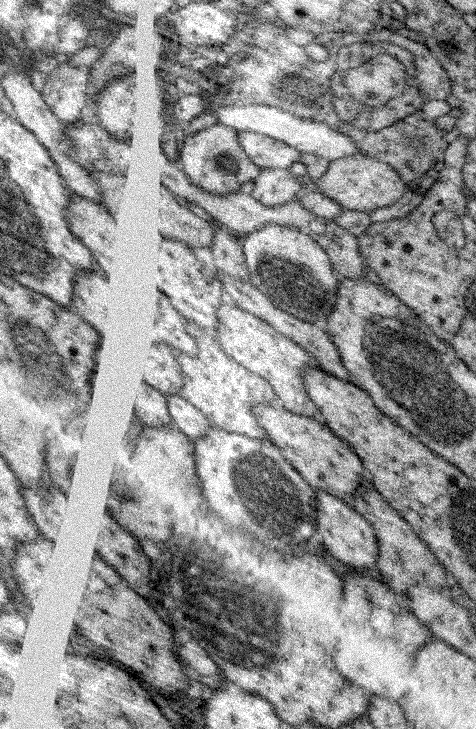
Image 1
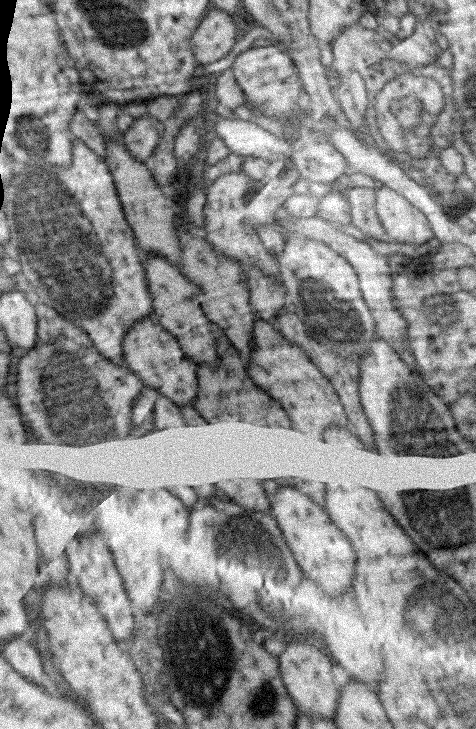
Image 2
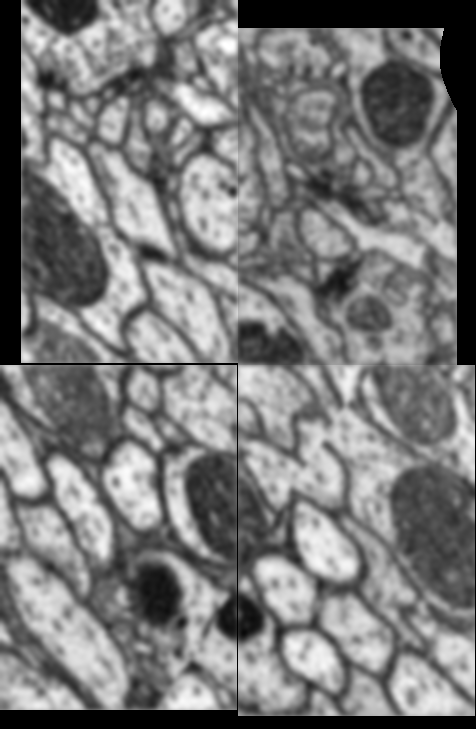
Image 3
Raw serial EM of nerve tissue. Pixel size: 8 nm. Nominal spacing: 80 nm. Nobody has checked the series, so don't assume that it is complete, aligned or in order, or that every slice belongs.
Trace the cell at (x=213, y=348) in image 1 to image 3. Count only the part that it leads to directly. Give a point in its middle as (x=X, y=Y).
(x=204, y=408)

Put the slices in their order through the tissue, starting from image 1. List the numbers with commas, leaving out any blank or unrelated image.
1, 2, 3

